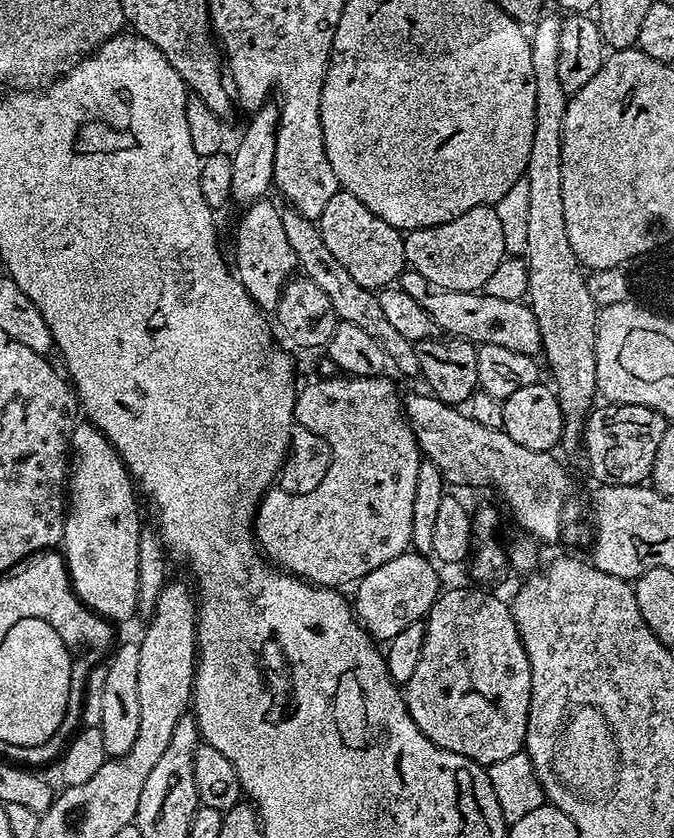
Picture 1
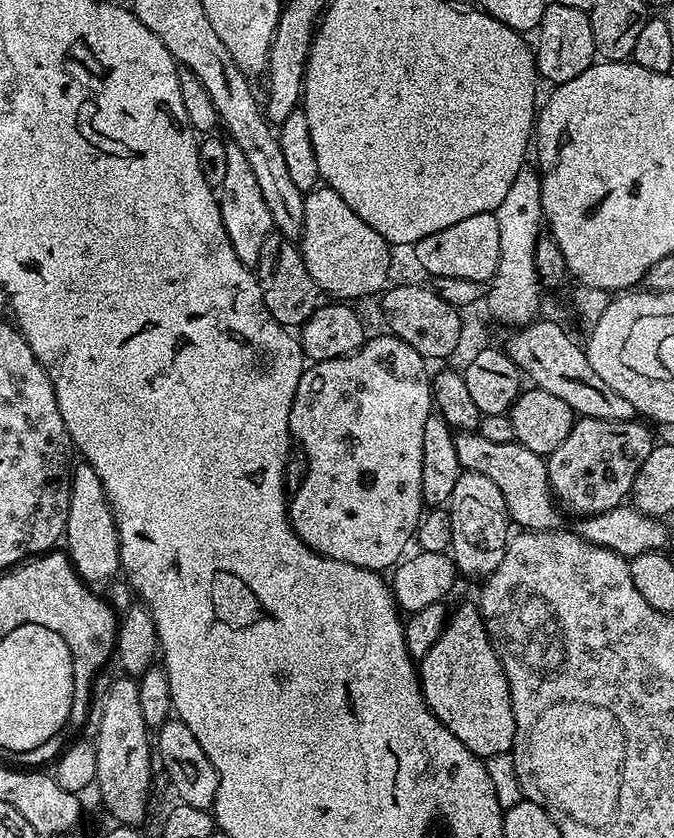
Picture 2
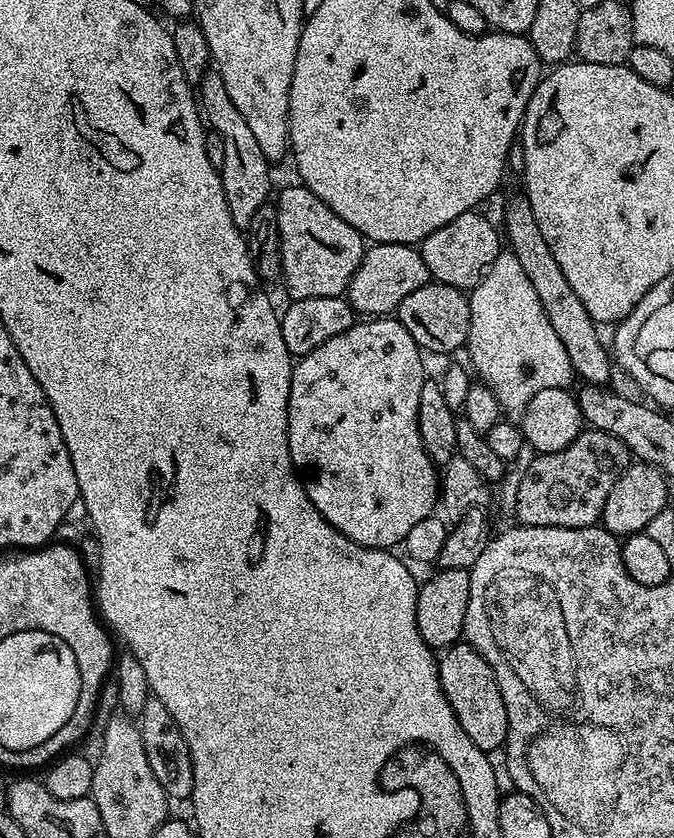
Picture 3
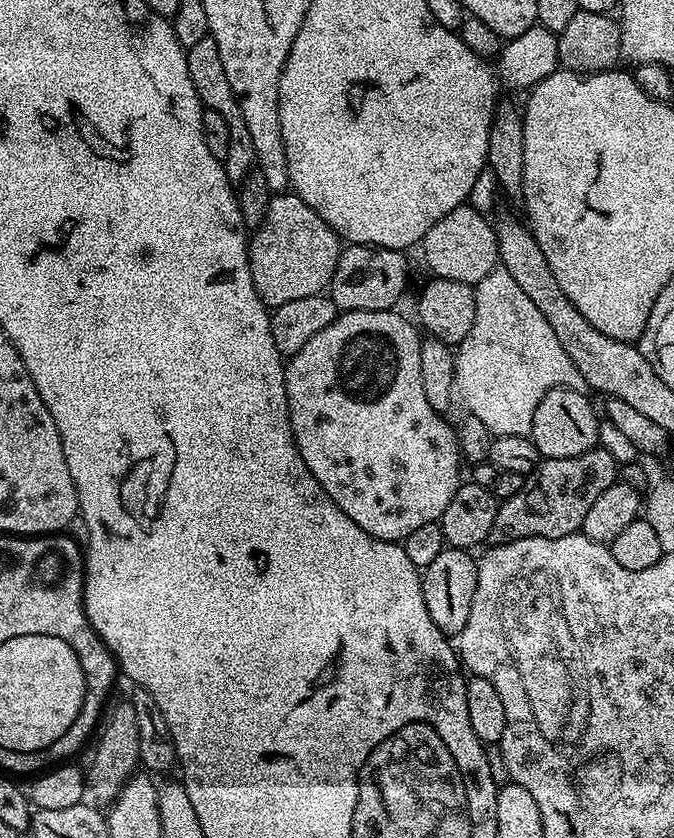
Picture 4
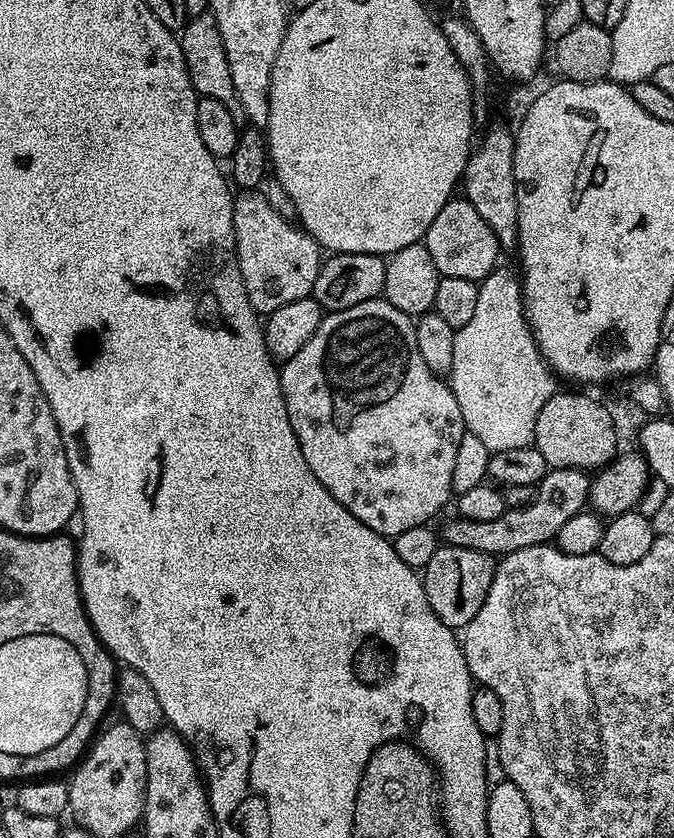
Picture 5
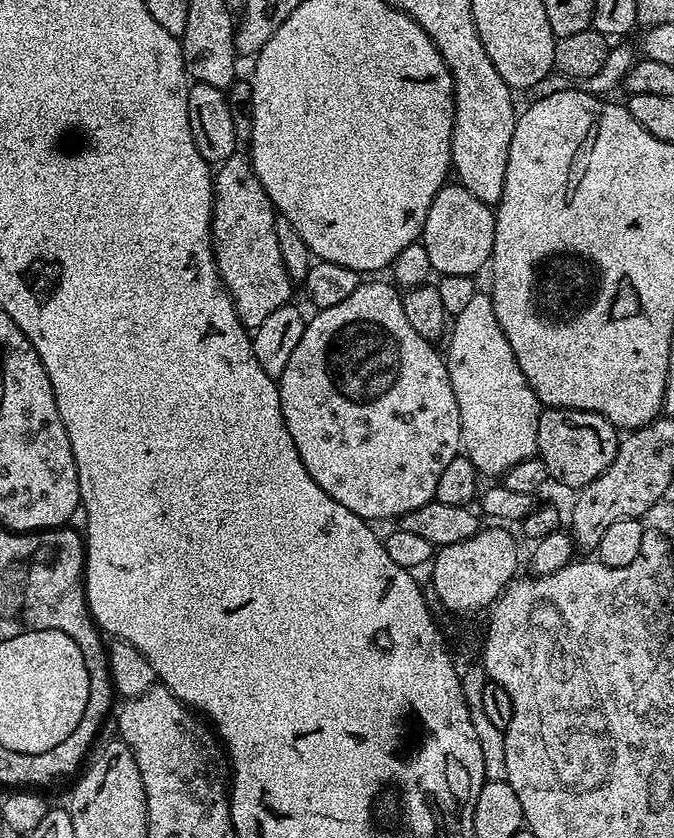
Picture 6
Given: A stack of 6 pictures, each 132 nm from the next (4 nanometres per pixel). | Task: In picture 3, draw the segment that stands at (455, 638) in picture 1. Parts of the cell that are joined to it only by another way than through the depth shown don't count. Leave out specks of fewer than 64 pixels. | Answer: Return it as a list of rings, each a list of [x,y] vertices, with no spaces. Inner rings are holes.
[[[457,642],[450,648],[443,649],[438,660],[440,681],[444,697],[450,702],[462,730],[466,730],[470,742],[483,752],[495,748],[503,748],[508,737],[508,719],[506,718],[506,702],[502,702],[502,690],[498,690],[498,682],[494,678],[494,670],[466,642]]]

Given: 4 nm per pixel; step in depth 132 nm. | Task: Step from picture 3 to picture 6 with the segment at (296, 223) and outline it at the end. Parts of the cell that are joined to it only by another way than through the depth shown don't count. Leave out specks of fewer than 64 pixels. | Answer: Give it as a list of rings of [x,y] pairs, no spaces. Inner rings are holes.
[[[234,155],[215,169],[212,181],[212,243],[216,269],[220,272],[224,289],[234,302],[238,318],[249,330],[262,326],[268,315],[274,314],[274,310],[278,310],[293,299],[294,285],[286,274],[286,266],[282,262],[282,250],[278,250],[278,234],[274,234],[277,215],[262,182],[258,182],[252,169],[251,159],[247,155]]]

